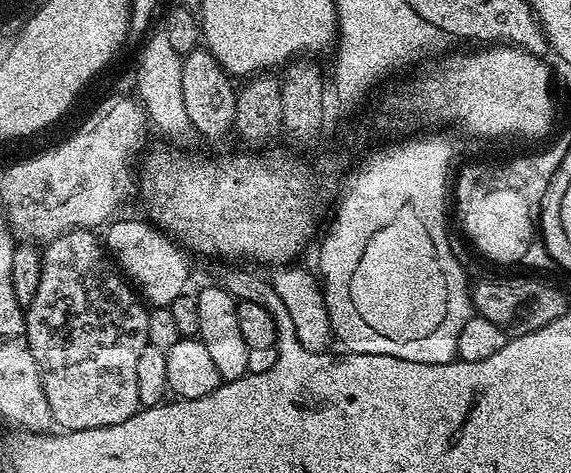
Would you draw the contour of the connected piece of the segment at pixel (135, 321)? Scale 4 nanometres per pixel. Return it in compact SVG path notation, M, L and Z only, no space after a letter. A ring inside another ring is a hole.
M90 228L67 230L60 237L51 238L49 242L45 243L42 250L40 284L36 287L36 296L32 296L32 304L25 307L24 310L28 344L32 348L32 356L36 356L36 364L40 368L40 376L44 384L44 396L48 400L48 408L52 408L54 426L61 428L63 431L87 430L88 428L120 424L124 420L128 420L128 417L134 415L138 409L141 409L137 395L137 363L140 361L140 355L144 352L144 348L149 345L147 340L149 309L131 286L131 283L119 272L101 237L94 234L97 233Z

